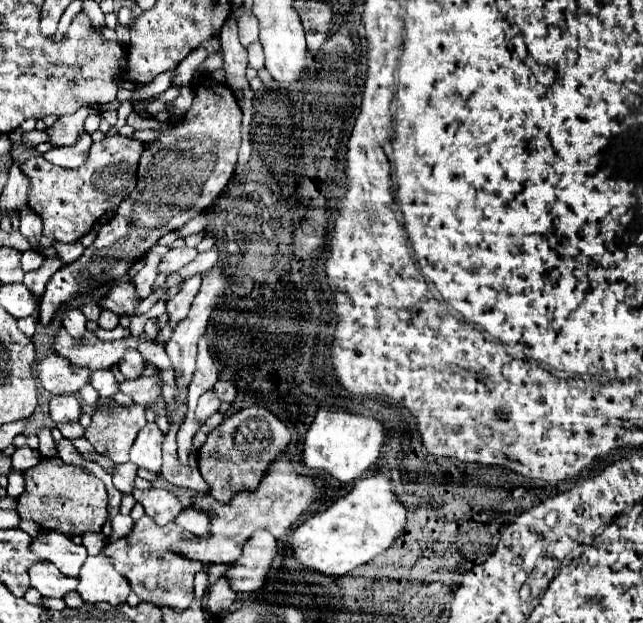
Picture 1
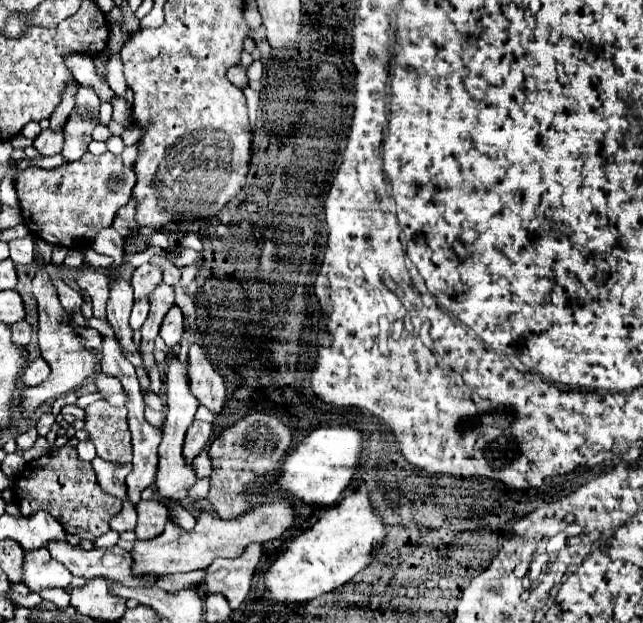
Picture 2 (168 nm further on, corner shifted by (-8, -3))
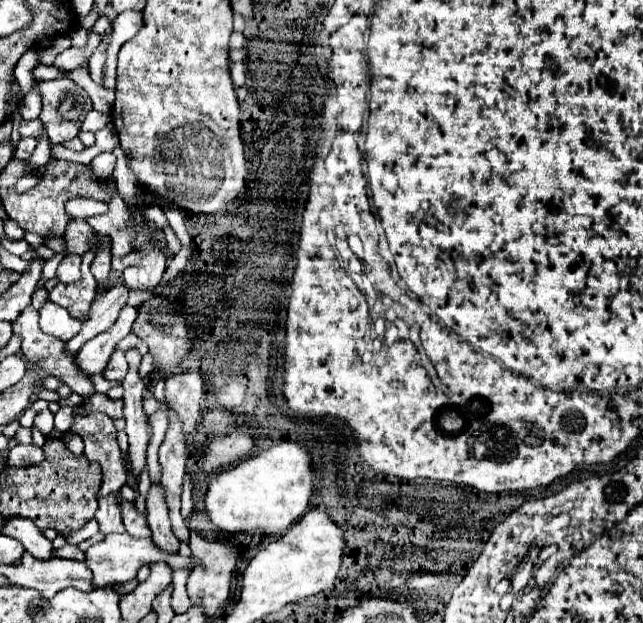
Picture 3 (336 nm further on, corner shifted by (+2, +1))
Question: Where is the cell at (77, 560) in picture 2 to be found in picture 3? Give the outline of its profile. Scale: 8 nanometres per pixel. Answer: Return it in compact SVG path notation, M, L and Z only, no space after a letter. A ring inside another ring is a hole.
M13 518L13 520L9 520L3 526L1 534L17 538L23 544L23 548L29 554L33 554L35 558L41 558L41 560L55 558L53 542L49 538L45 538L43 532L29 518Z

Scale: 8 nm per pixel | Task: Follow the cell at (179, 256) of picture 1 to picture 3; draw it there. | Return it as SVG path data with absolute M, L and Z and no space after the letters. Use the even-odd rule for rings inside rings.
M115 284L113 288L103 290L91 304L89 322L83 324L81 332L75 338L65 342L67 352L77 354L87 340L95 338L99 332L105 332L117 320L121 308L127 304L127 294L129 294L129 288L125 284Z

